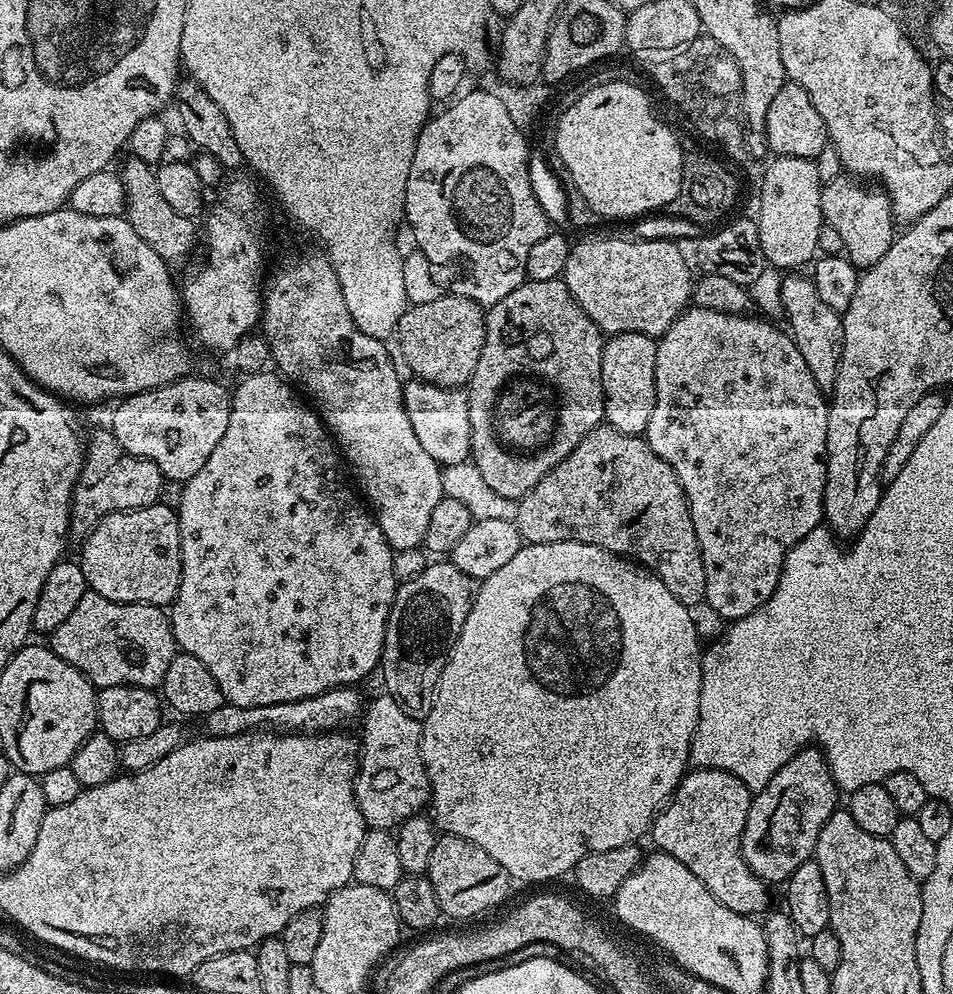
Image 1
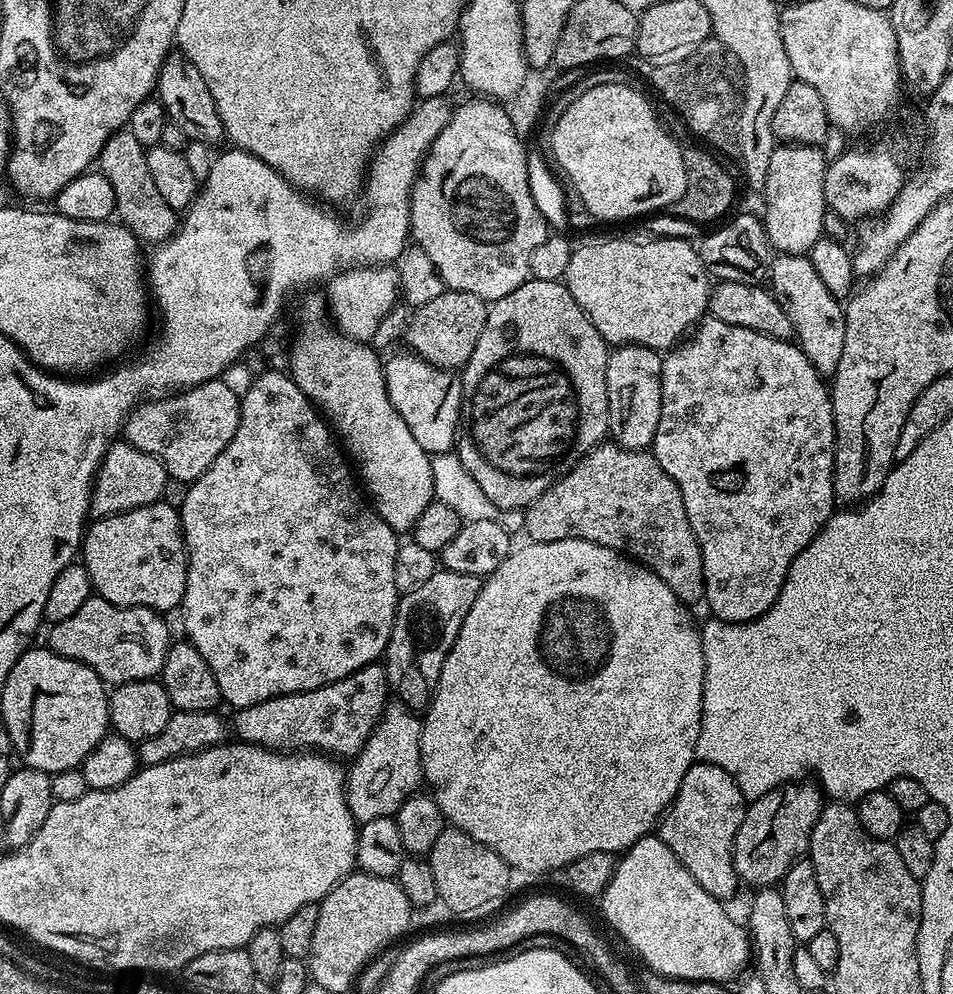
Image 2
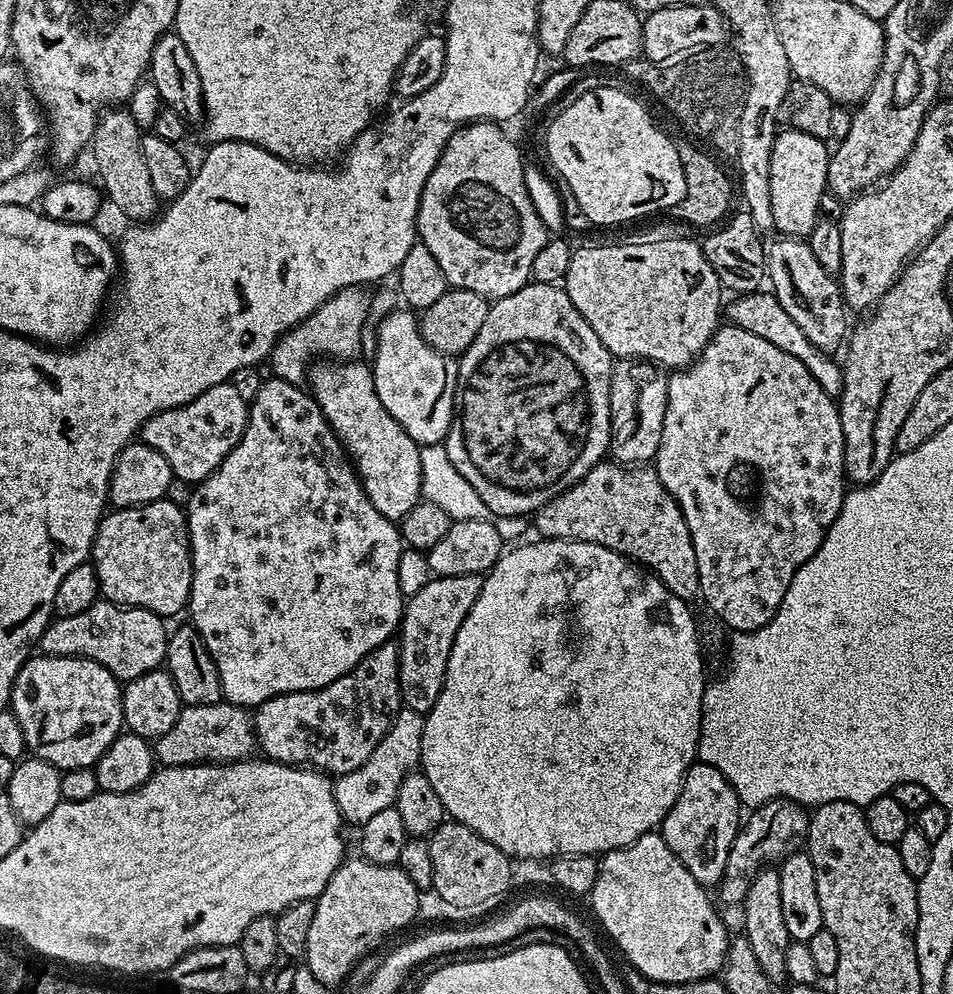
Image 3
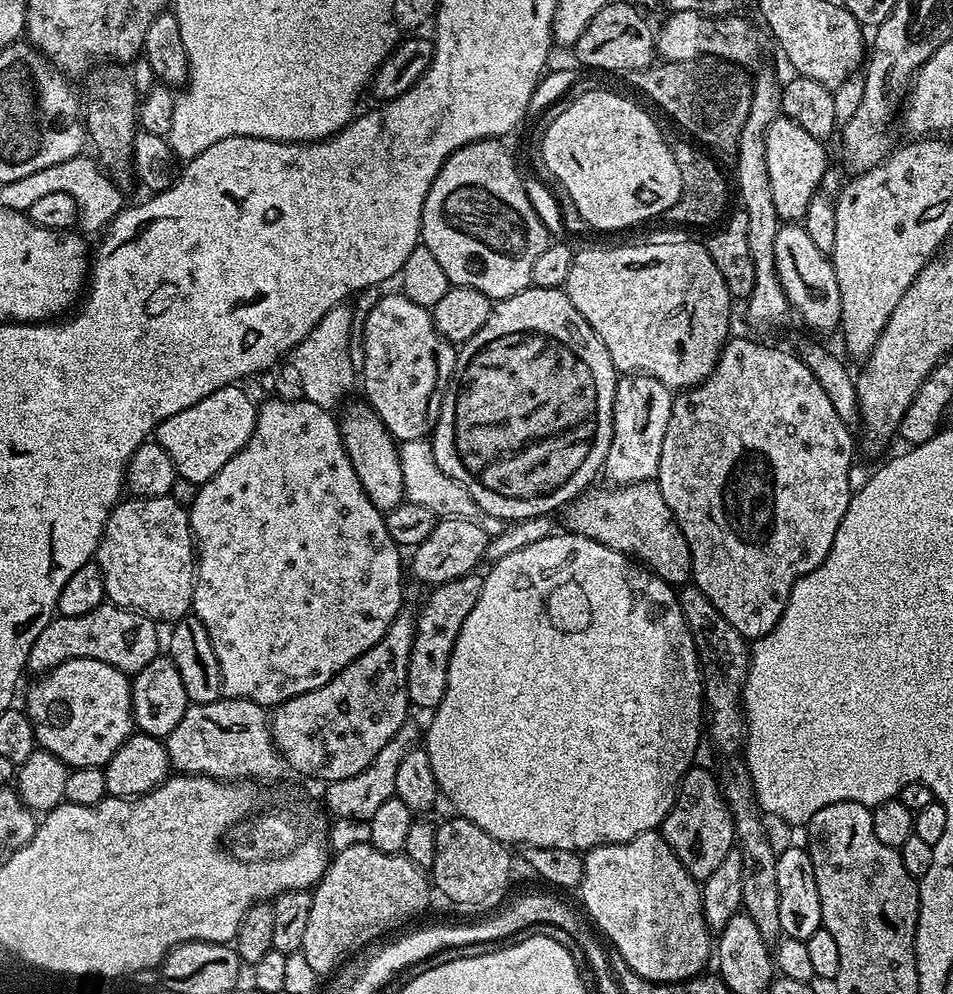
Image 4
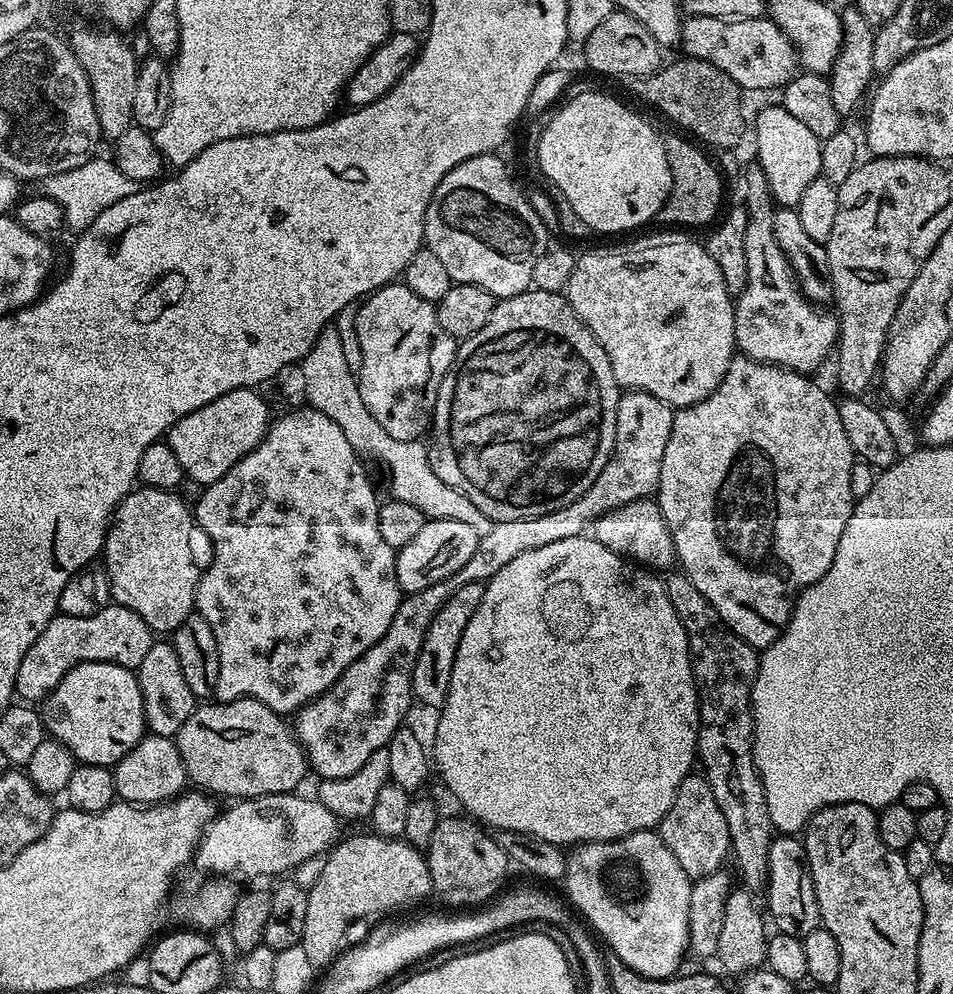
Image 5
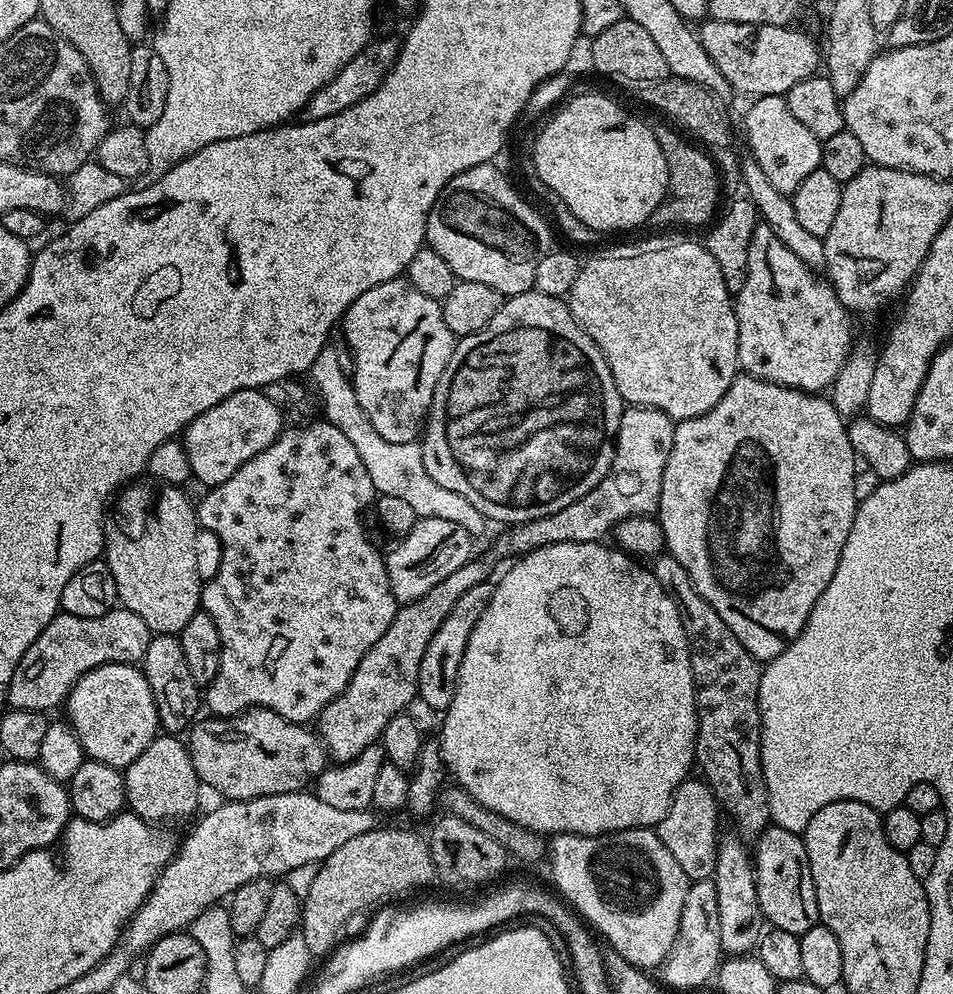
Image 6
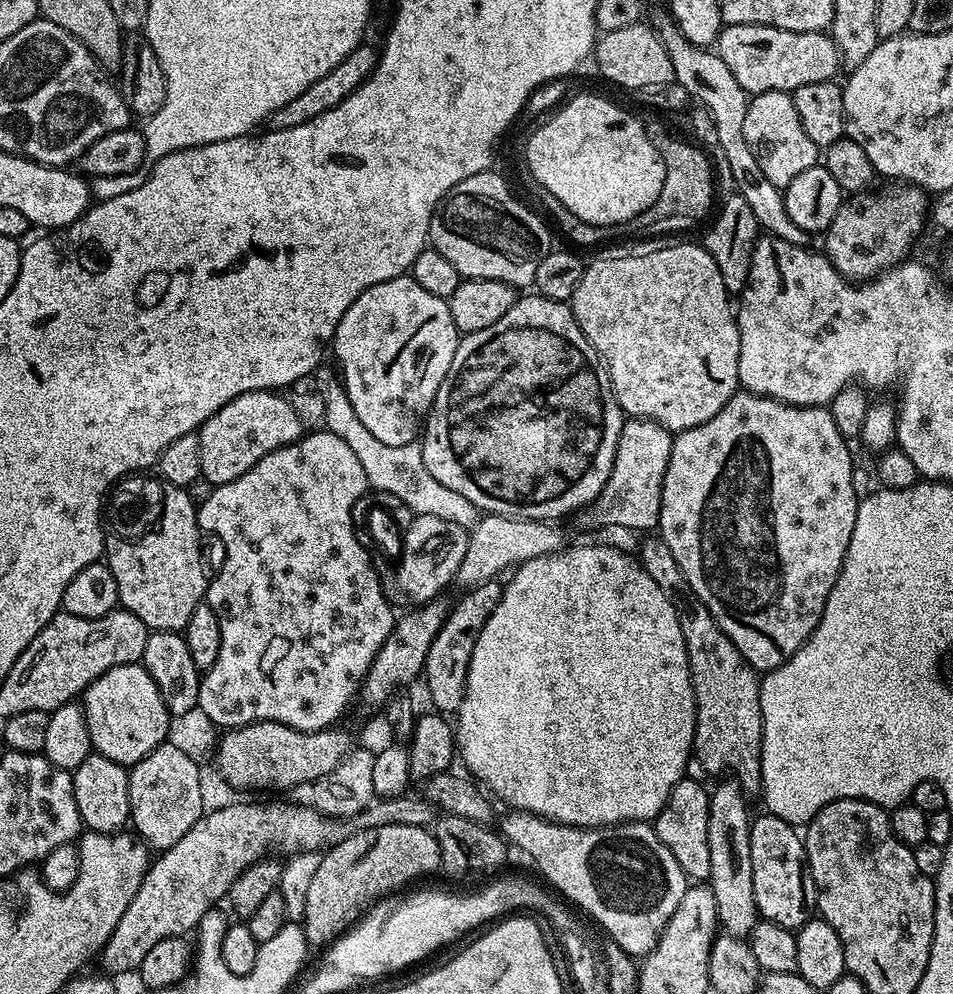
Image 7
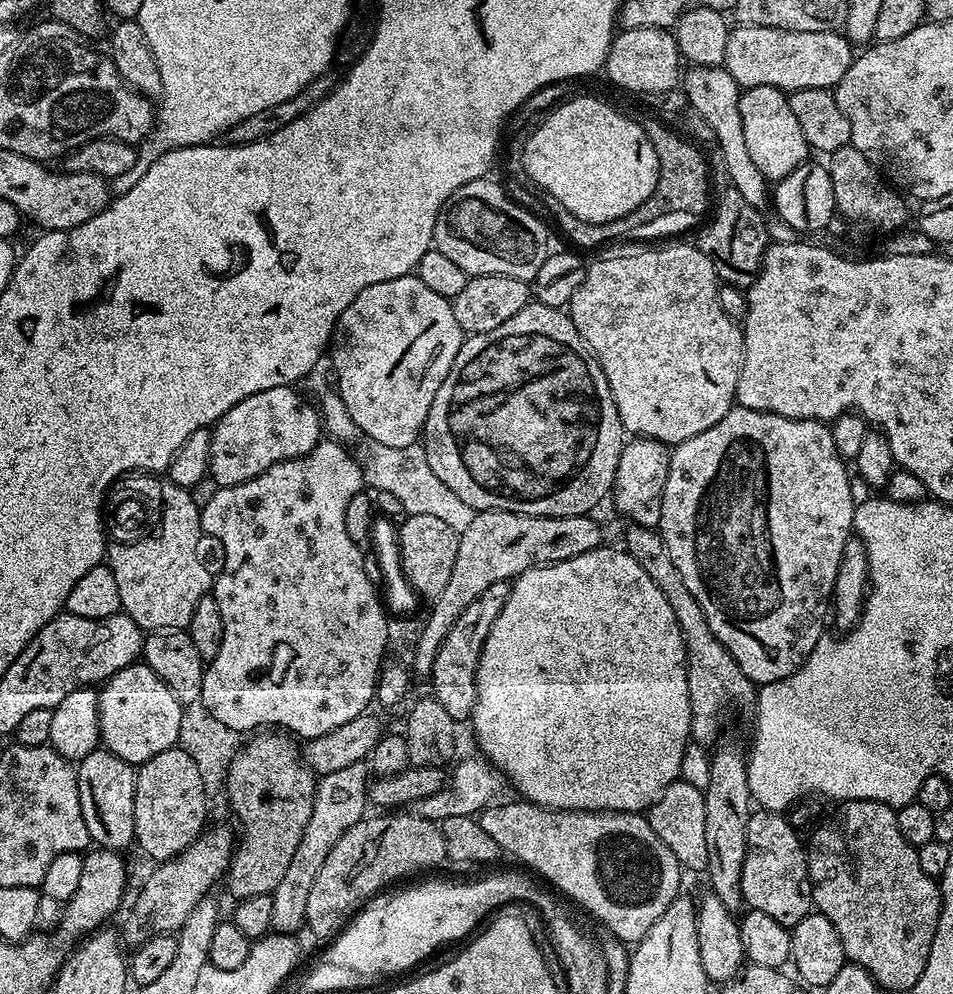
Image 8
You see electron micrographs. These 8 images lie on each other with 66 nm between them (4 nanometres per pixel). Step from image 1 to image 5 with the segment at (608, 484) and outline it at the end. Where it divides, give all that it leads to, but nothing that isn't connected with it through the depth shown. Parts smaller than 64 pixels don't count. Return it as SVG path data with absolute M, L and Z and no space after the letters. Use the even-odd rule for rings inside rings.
M655 499L635 500L626 506L615 508L613 512L599 516L592 523L590 532L598 542L602 542L602 546L649 570L668 568L671 564L677 563L674 542L670 538L666 518L662 518L659 503Z

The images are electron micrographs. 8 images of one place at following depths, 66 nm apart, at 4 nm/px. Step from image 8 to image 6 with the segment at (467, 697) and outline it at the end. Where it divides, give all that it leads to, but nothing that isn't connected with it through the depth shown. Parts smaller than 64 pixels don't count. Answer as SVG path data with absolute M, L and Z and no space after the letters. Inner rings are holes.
M485 582L478 586L470 586L462 598L446 614L442 626L438 626L438 634L430 638L430 646L426 646L426 654L422 654L422 666L418 666L418 682L416 690L419 703L424 703L426 707L433 708L437 714L448 711L450 702L454 702L454 690L458 682L458 666L462 666L462 654L466 654L466 642L470 642L470 633L474 631L474 626L478 626L478 618L482 618L482 610L492 597L493 585Z

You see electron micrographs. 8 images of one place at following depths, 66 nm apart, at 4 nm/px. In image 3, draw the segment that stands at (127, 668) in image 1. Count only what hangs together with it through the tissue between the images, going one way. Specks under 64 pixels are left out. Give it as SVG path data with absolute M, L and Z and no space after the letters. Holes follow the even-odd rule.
M100 598L82 610L82 614L53 619L42 637L42 648L49 656L82 656L86 660L93 660L106 666L106 670L110 670L110 674L114 674L117 680L127 682L165 663L170 632L167 627L164 629L164 624L165 621L150 610L121 606Z

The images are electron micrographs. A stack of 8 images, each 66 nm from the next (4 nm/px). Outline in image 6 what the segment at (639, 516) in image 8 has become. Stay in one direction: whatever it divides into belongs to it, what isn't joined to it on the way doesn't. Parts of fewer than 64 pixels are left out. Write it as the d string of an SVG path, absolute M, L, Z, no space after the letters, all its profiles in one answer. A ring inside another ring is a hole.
M625 407L616 431L616 449L612 455L610 470L578 502L550 514L546 518L531 520L504 530L496 540L492 552L496 556L519 558L547 544L558 542L600 542L623 520L635 516L652 516L660 507L662 474L666 470L666 458L674 446L676 424L662 410Z

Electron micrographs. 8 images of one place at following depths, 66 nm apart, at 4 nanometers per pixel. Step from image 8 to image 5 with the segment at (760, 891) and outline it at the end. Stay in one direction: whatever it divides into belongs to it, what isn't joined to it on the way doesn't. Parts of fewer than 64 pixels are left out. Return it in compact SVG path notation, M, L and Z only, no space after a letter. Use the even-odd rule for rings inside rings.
M792 834L777 835L770 846L770 858L768 861L770 862L770 870L768 871L768 887L766 889L766 897L768 896L766 912L771 923L772 920L776 923L774 925L775 931L803 938L806 934L810 934L810 930L821 927L818 898L814 894L814 882L810 874L810 866L808 865L803 843Z

